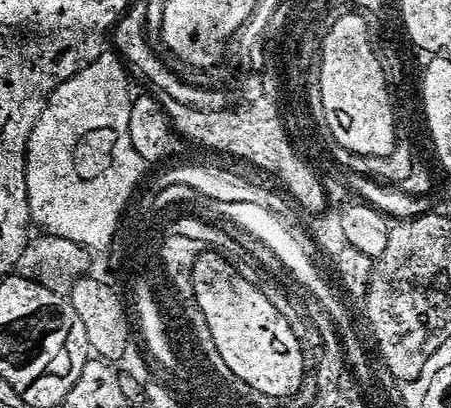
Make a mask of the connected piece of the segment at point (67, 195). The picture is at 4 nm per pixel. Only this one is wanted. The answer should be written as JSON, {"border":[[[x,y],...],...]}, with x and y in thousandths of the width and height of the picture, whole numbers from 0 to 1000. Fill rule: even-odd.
{"border":[[[231,125],[204,154],[195,154],[195,164],[186,164],[169,184],[160,184],[151,194],[142,194],[142,203],[133,203],[131,208],[126,208],[126,213],[122,213],[120,221],[115,221],[115,225],[111,228],[111,238],[102,245],[102,257],[89,272],[89,282],[80,292],[80,301],[75,304],[75,309],[71,311],[71,321],[67,324],[62,360],[58,363],[58,466],[62,468],[62,507],[67,510],[67,539],[78,554],[86,551],[86,556],[93,559],[86,564],[91,564],[95,574],[109,576],[113,581],[133,581],[137,586],[160,586],[160,591],[164,593],[164,588],[169,586],[195,586],[195,556],[208,556],[208,542],[213,542],[213,537],[226,537],[226,547],[231,547],[231,551],[244,551],[244,556],[251,556],[253,551],[253,534],[273,539],[275,515],[268,512],[266,505],[262,505],[262,483],[257,483],[257,488],[248,483],[248,478],[253,478],[253,468],[244,463],[244,449],[239,449],[244,439],[239,439],[239,434],[231,434],[231,419],[235,419],[235,409],[239,409],[239,400],[244,400],[244,375],[262,375],[262,370],[257,370],[257,360],[262,360],[262,355],[248,355],[248,350],[293,350],[293,338],[284,331],[284,272],[288,270],[293,228],[286,228],[286,223],[279,221],[279,189],[284,191],[284,179],[282,172],[275,167],[275,152],[271,142],[262,135],[262,130],[253,125]],[[231,439],[235,439],[235,449],[239,449],[235,478],[244,478],[244,483],[235,488],[235,498],[222,498],[222,488],[231,483],[231,478],[226,478],[226,473],[231,473],[231,453],[226,453],[226,449],[231,449]]]}

